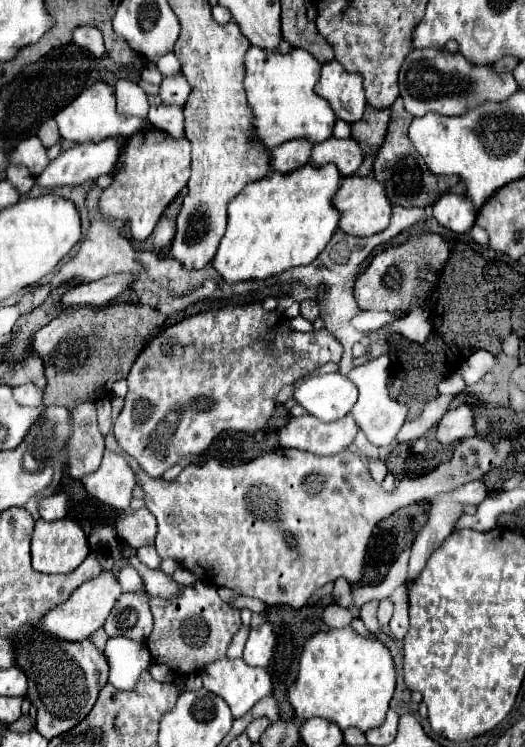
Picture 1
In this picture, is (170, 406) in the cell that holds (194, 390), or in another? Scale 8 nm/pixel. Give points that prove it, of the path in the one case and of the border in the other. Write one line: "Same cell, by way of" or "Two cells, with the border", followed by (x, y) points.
Same cell, by way of (180, 396)

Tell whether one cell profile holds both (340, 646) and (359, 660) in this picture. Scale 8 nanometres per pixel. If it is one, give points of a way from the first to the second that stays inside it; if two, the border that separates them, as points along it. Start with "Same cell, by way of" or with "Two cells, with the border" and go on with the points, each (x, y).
Same cell, by way of (360, 659)

